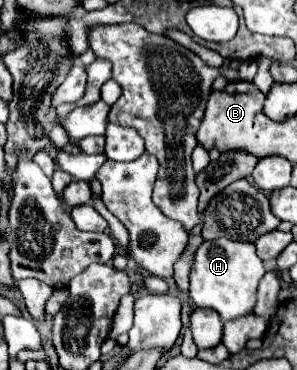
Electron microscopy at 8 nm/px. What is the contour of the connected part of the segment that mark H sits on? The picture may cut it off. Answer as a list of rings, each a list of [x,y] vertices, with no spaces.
[[[217,238],[203,242],[195,252],[195,262],[191,268],[189,296],[197,308],[211,308],[219,312],[221,320],[235,320],[253,312],[257,284],[265,274],[263,262],[255,254],[255,244],[235,242],[229,238]]]

